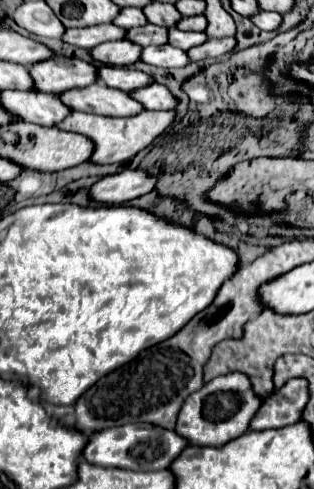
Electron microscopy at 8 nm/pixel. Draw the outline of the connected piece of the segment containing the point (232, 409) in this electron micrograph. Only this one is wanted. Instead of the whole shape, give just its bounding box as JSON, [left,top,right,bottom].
[175,372,263,446]

